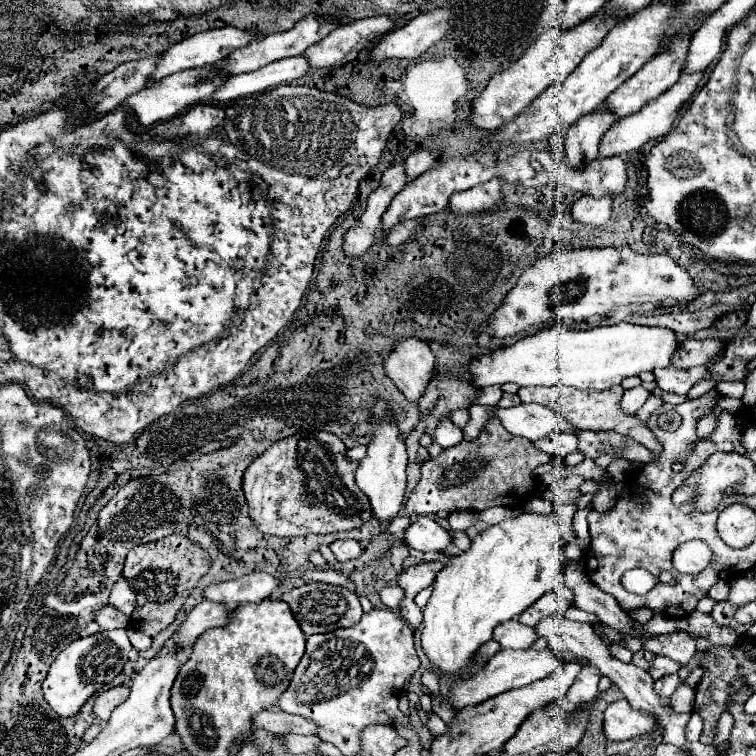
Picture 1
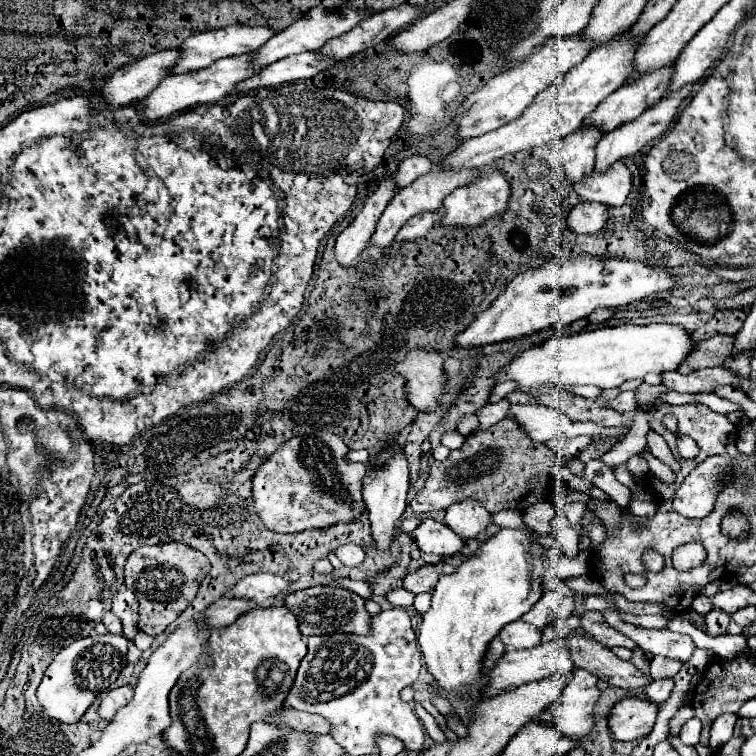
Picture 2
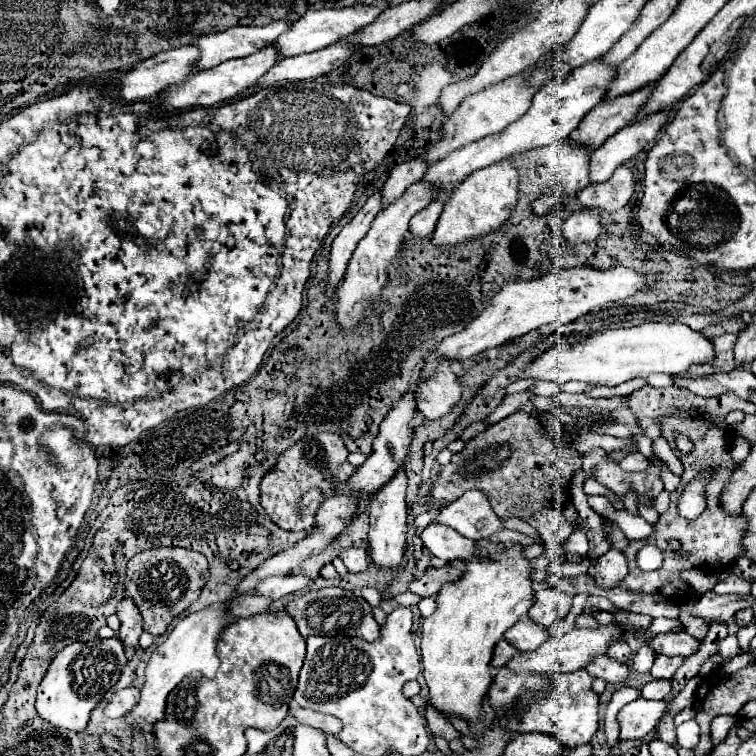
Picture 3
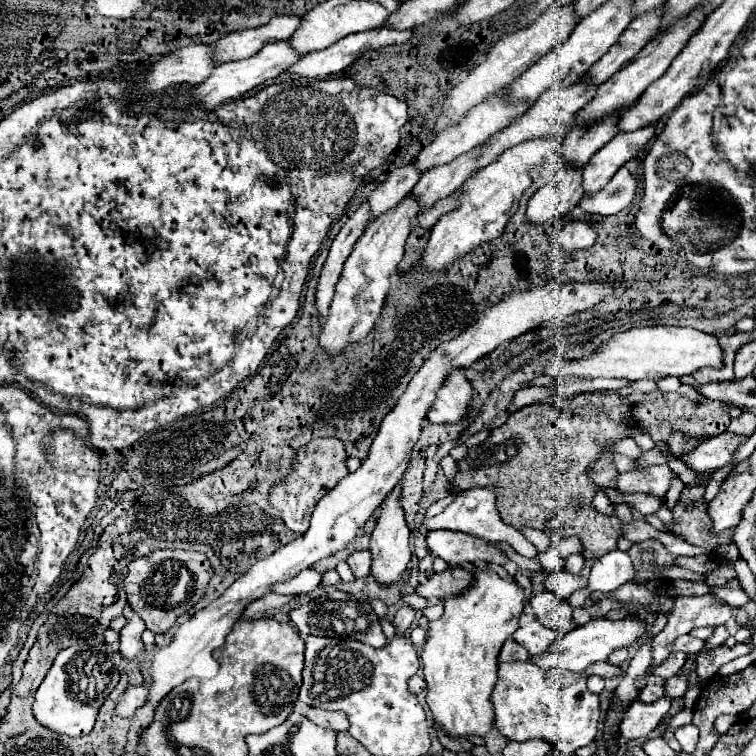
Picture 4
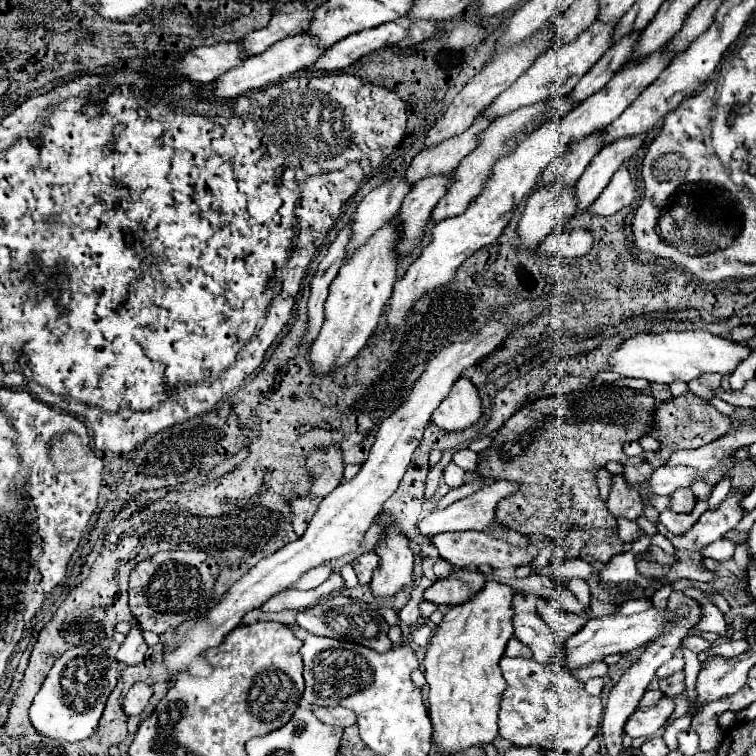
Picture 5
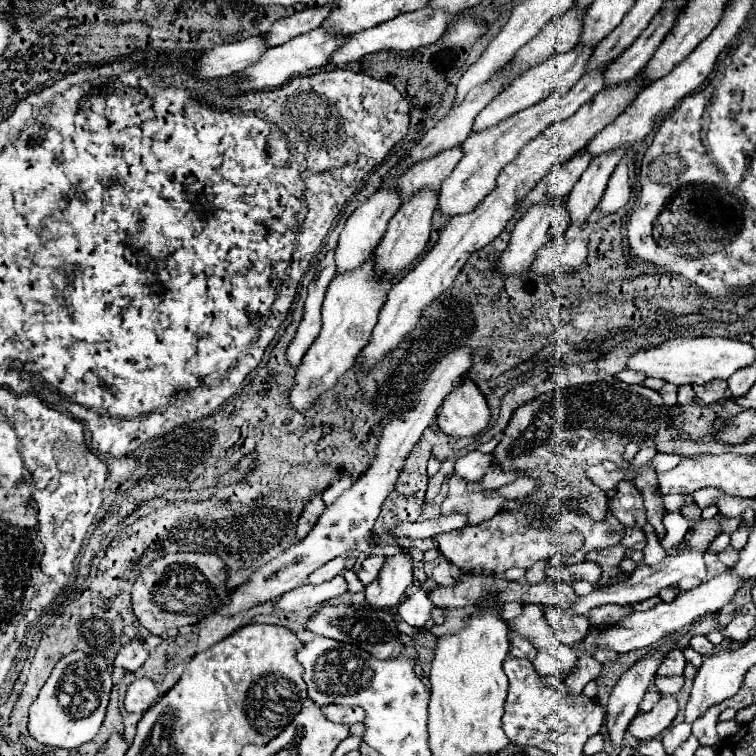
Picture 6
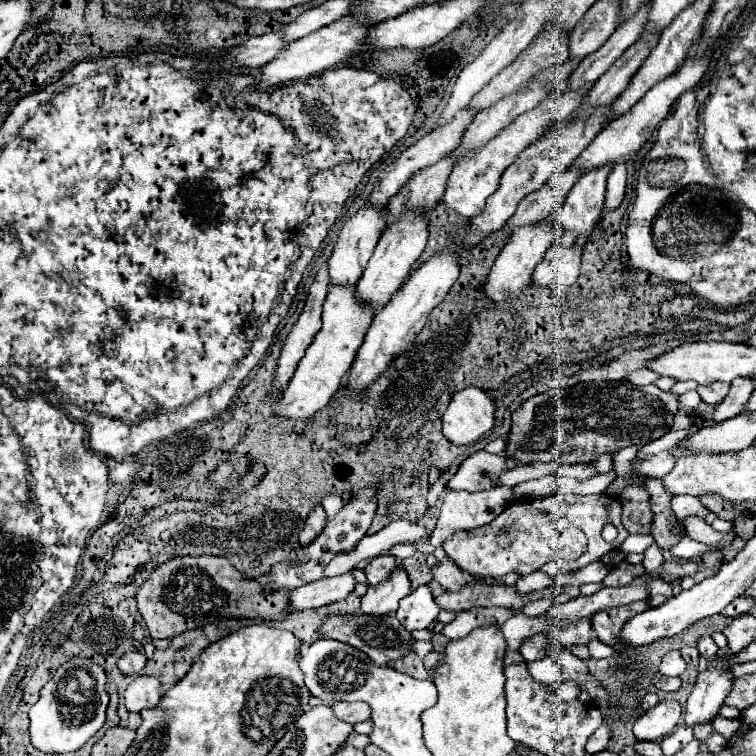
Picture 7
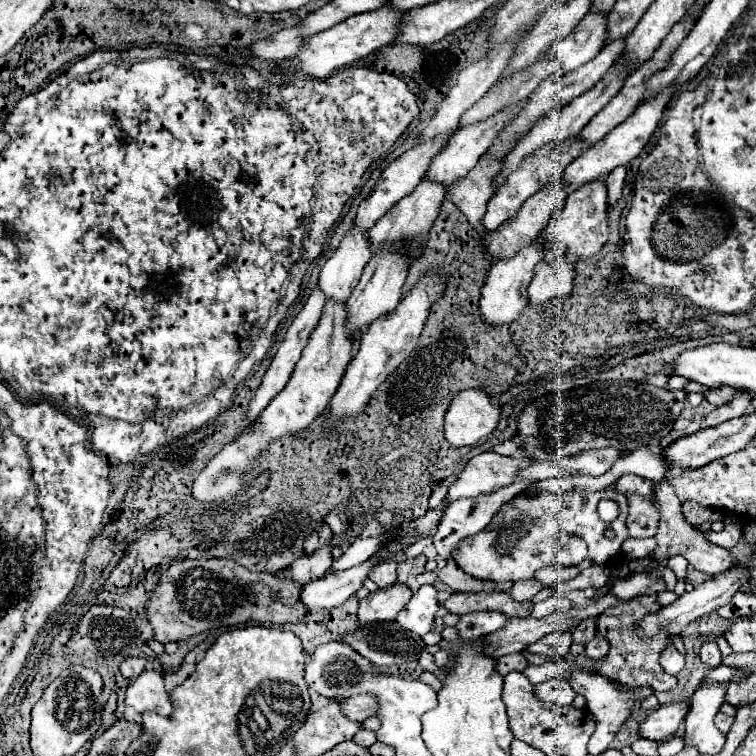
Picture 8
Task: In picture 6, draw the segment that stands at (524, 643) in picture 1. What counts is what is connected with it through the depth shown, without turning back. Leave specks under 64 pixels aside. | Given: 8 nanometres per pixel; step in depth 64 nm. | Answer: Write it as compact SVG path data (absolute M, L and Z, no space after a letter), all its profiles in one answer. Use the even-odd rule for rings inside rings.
M542 604L524 606L522 614L514 620L514 624L516 624L518 634L526 636L528 640L532 640L532 644L536 644L538 656L532 664L538 676L546 678L546 676L560 674L566 678L572 672L578 658L574 650L560 644L552 628L548 628Z

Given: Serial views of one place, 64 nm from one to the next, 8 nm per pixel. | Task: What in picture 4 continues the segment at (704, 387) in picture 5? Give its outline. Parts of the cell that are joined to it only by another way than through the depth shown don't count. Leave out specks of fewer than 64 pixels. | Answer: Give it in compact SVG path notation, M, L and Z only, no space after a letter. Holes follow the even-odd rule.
M724 366L724 370L714 370L714 368L704 368L700 372L696 372L696 376L684 376L680 378L684 384L692 386L692 388L700 388L700 386L706 386L710 382L724 382L724 380L732 380L734 372L732 372L732 366Z

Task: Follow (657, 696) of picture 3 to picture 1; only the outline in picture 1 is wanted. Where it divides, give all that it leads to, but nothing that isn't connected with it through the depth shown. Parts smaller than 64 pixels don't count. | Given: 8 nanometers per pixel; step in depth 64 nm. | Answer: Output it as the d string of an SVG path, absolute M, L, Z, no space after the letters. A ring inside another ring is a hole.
M672 674L672 676L664 676L660 680L654 682L654 692L660 696L660 698L670 698L670 694L678 688L680 680L678 680L678 674Z

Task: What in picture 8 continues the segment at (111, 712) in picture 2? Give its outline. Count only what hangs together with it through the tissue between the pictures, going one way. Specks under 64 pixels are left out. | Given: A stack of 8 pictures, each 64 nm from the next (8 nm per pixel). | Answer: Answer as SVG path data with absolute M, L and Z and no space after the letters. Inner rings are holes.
M144 670L126 690L126 704L136 712L156 712L160 716L172 714L170 694L164 686L164 676L158 670Z

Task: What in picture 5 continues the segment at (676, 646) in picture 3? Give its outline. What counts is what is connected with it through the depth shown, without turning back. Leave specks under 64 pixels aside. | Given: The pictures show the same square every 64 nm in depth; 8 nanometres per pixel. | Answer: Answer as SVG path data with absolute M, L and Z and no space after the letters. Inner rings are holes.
M688 636L684 638L684 646L690 648L694 654L700 654L700 652L706 652L712 648L712 644L708 640L704 640L702 636Z

